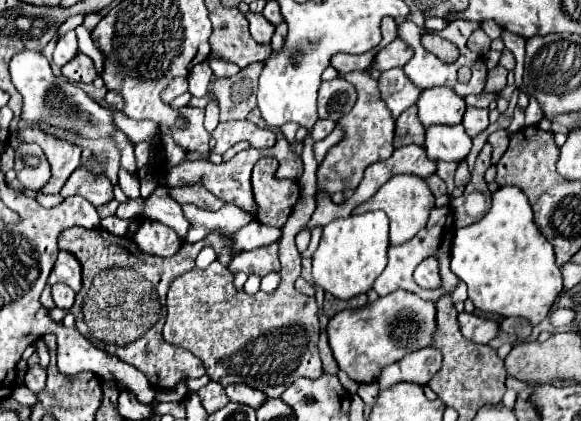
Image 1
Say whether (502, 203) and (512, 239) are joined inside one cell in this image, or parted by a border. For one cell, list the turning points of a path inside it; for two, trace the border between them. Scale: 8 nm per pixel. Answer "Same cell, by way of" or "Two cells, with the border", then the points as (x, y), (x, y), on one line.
Same cell, by way of (510, 234)

